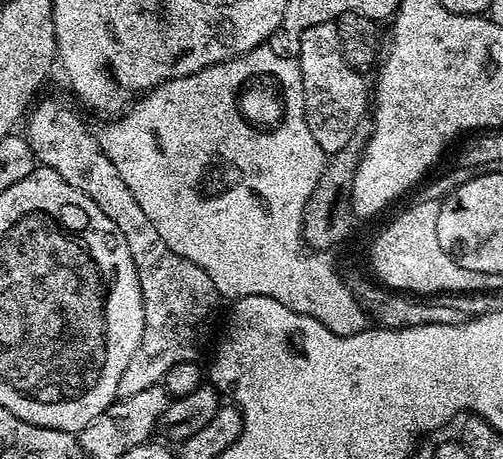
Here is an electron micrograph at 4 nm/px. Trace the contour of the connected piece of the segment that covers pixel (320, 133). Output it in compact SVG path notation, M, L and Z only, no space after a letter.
M334 21L313 24L299 35L299 73L301 75L301 104L305 108L305 124L313 132L313 140L321 144L323 153L330 156L341 152L353 132L368 117L369 86L363 83L364 75L345 60L341 52L341 40L337 40Z

